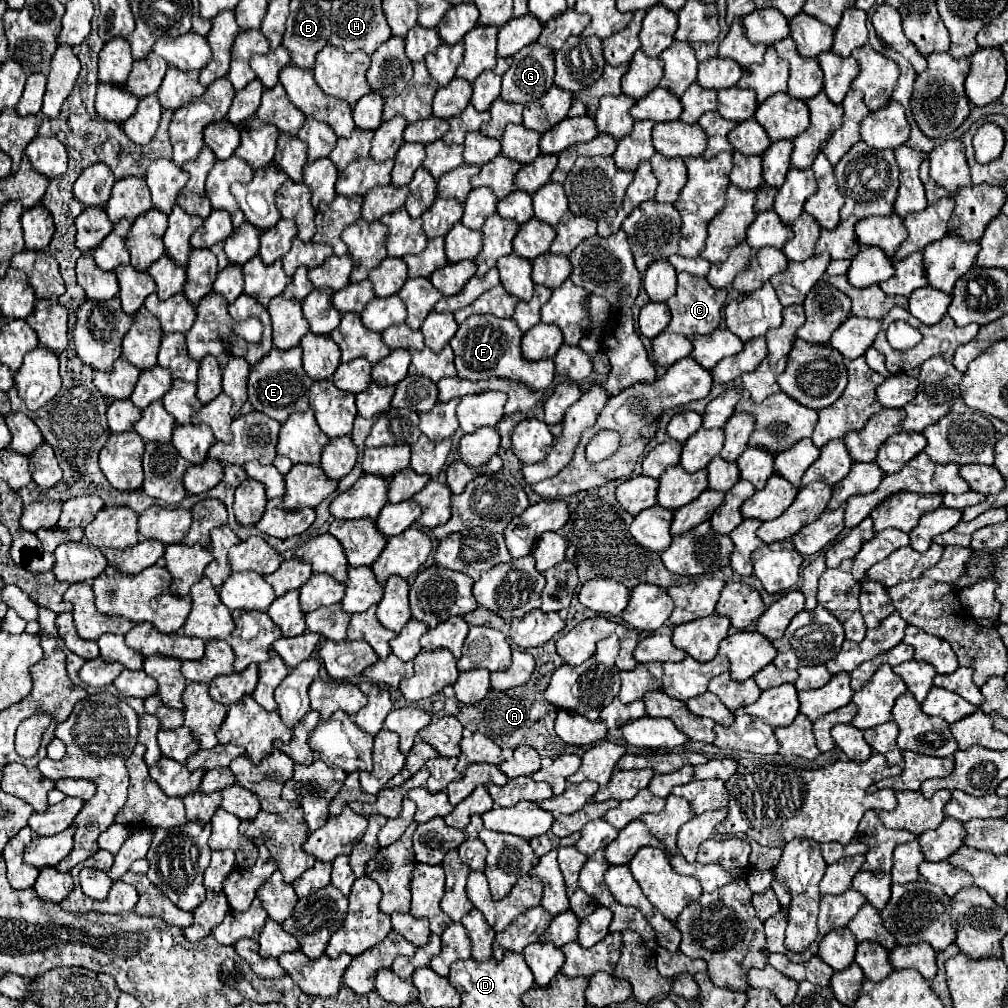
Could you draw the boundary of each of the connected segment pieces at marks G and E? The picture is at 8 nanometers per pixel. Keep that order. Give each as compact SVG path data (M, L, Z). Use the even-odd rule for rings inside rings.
M532 43L520 49L502 77L502 99L508 103L538 101L554 85L554 51Z
M294 347L288 351L272 349L264 355L250 371L248 379L248 401L256 411L268 413L276 421L286 421L292 411L308 409L308 393L312 387L312 379L302 369L302 349Z

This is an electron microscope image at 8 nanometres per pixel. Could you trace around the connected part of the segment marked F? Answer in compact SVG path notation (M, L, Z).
M472 315L458 327L458 333L450 339L454 349L454 363L458 369L458 377L466 377L470 381L490 379L490 377L508 377L512 381L526 383L534 391L544 391L554 377L554 361L526 361L520 353L522 331L514 319L500 319L496 315Z

